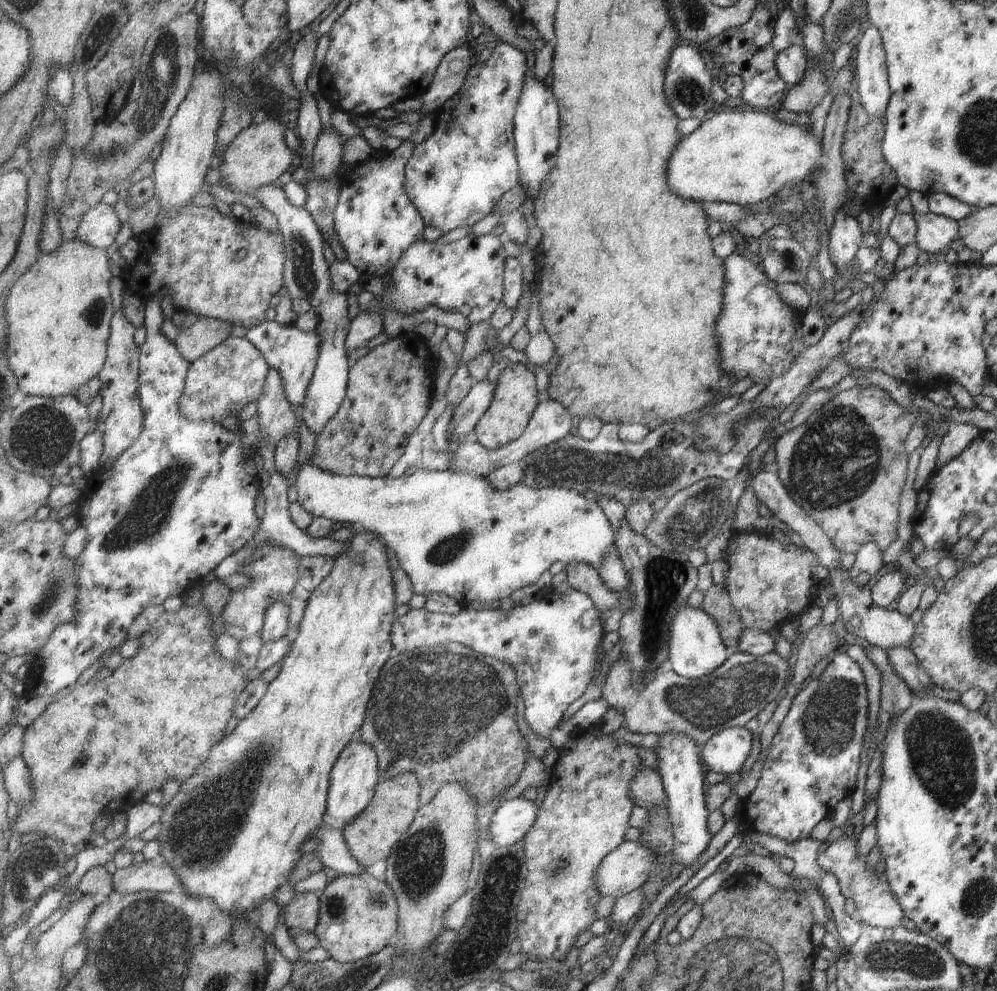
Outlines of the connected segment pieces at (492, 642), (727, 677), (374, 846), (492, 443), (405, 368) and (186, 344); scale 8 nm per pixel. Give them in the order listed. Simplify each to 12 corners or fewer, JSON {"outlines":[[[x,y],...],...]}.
{"outlines":[[[567,581],[511,610],[410,609],[395,653],[458,642],[514,666],[548,738],[593,684],[601,613]],[[729,651],[714,672],[658,668],[633,688],[625,652],[602,697],[633,734],[745,726],[777,698],[792,659]],[[415,772],[381,780],[342,830],[365,868],[386,861],[422,808]],[[508,362],[477,441],[497,450],[525,434],[540,404],[529,365]],[[414,330],[351,367],[311,464],[388,476],[429,410]],[[197,320],[174,341],[190,362],[231,336],[233,324]]]}

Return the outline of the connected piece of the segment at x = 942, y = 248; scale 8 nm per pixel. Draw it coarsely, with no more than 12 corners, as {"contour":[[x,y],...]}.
{"contour":[[929,211],[911,215],[914,243],[930,258],[945,254],[959,223]]}

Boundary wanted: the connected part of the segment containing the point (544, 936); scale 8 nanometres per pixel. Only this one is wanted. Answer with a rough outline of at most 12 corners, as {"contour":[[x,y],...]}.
{"contour":[[639,746],[558,750],[524,838],[523,954],[562,962],[625,842]]}

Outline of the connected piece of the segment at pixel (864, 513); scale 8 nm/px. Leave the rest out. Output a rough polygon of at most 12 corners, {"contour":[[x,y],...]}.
{"contour":[[838,392],[774,439],[777,476],[833,548],[897,540],[913,424]]}

